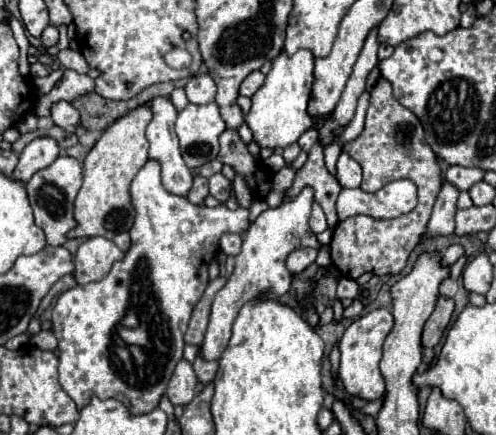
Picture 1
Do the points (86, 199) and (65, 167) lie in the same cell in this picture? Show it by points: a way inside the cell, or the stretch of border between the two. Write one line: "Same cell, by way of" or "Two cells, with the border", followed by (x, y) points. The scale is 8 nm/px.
Two cells, with the border (68, 239), (68, 233), (77, 227), (77, 221), (74, 217), (74, 203), (82, 186), (83, 169), (81, 160)

